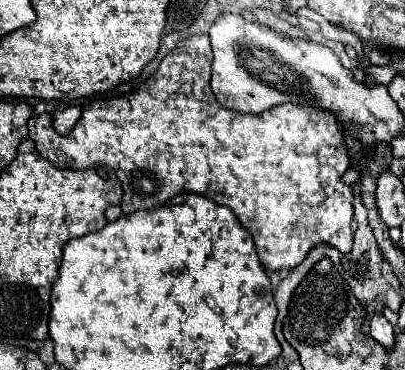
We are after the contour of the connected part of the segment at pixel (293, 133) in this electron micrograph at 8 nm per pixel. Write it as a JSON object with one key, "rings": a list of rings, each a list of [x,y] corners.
{"rings":[[[208,36],[186,38],[164,56],[158,70],[140,88],[121,96],[90,98],[82,106],[82,118],[68,136],[60,136],[54,130],[50,114],[40,114],[28,120],[30,138],[38,152],[58,168],[84,170],[98,164],[112,166],[124,188],[122,214],[132,214],[138,208],[158,208],[170,198],[188,192],[230,206],[254,236],[266,270],[290,270],[298,266],[318,242],[348,254],[354,244],[350,228],[354,190],[342,182],[342,174],[350,166],[350,156],[334,114],[300,104],[272,106],[262,114],[228,110],[216,102],[210,90],[210,64],[212,48]]]}

